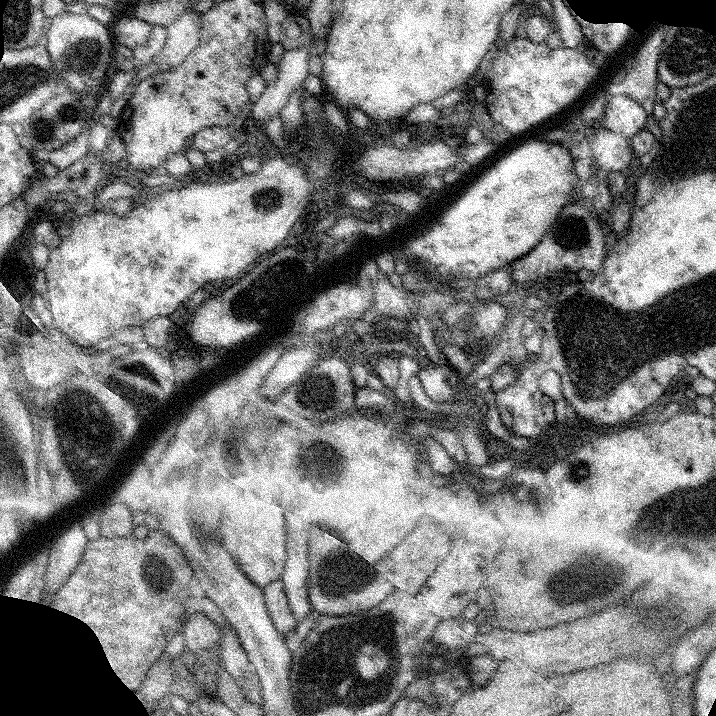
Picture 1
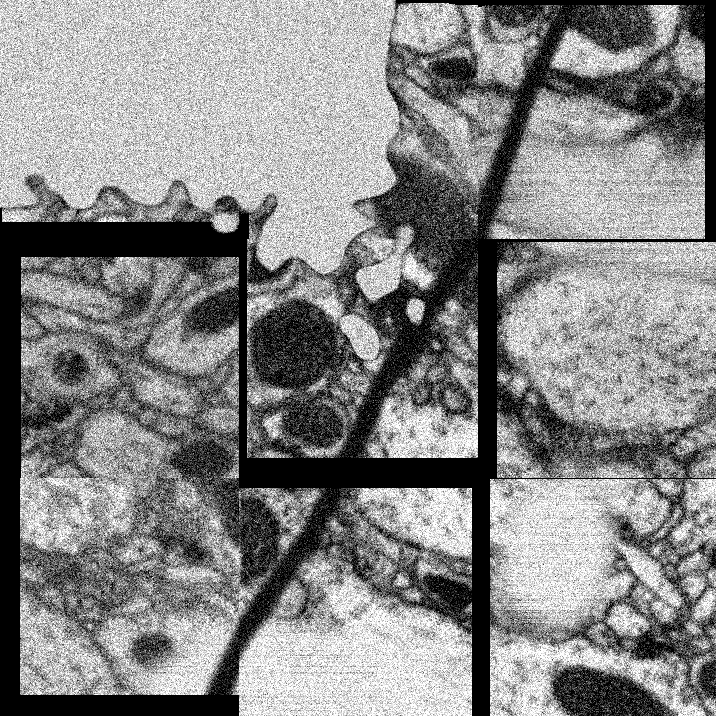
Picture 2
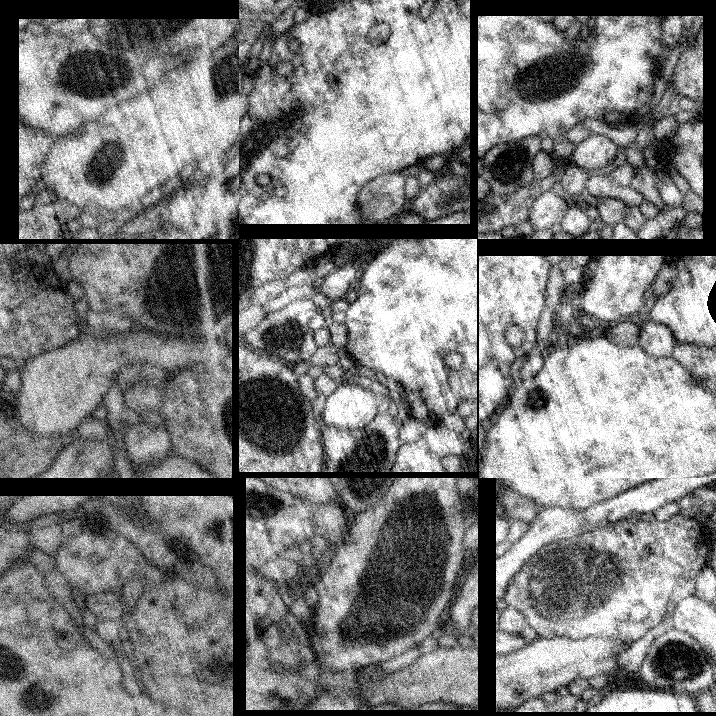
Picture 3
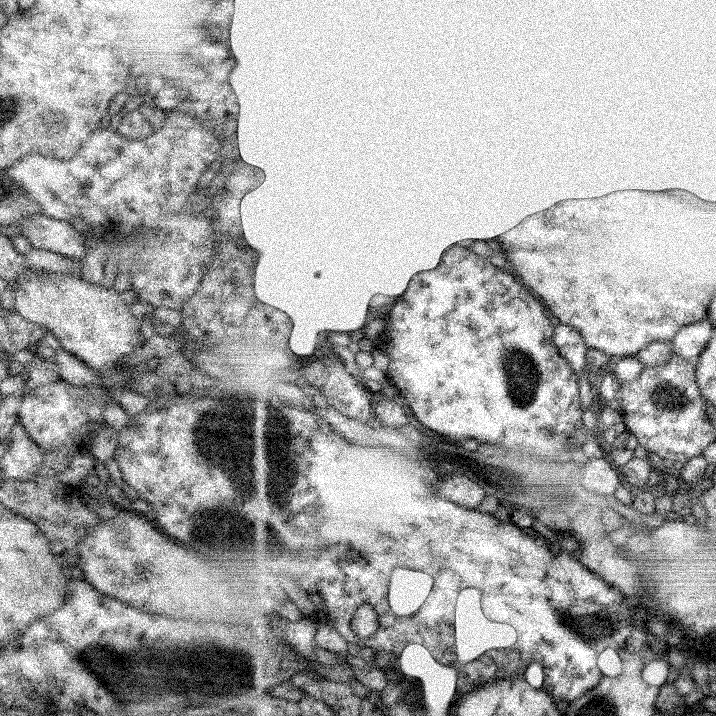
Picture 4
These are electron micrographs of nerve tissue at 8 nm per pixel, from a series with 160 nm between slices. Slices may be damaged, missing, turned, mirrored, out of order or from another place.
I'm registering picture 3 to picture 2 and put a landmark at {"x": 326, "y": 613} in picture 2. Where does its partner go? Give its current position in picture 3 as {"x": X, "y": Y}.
{"x": 330, "y": 152}

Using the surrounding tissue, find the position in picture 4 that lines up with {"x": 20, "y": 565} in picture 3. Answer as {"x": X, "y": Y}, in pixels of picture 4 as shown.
{"x": 51, "y": 184}

